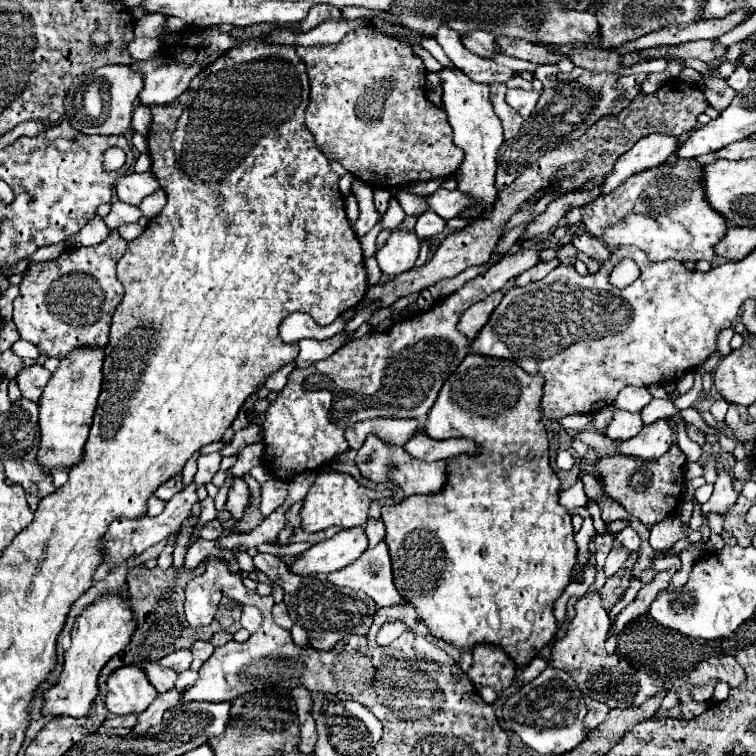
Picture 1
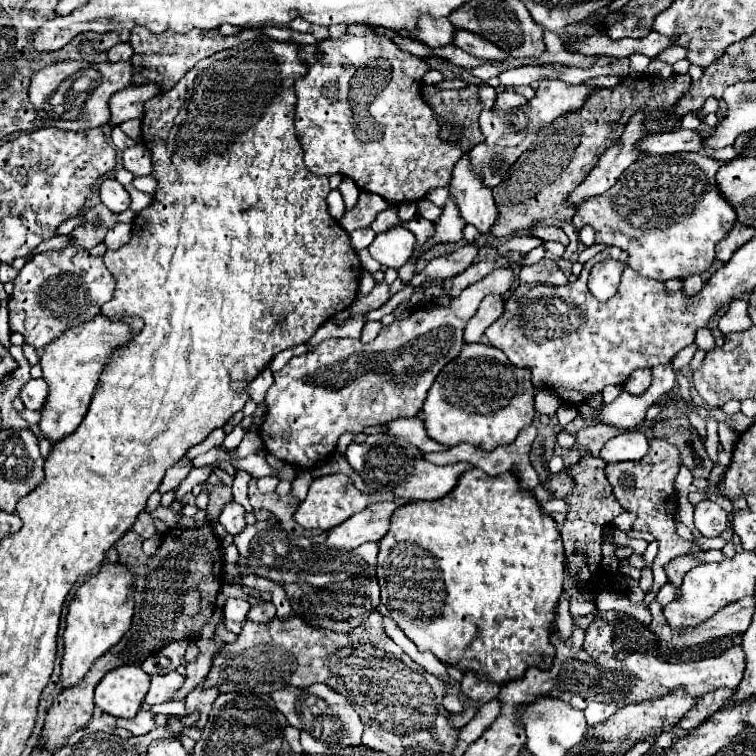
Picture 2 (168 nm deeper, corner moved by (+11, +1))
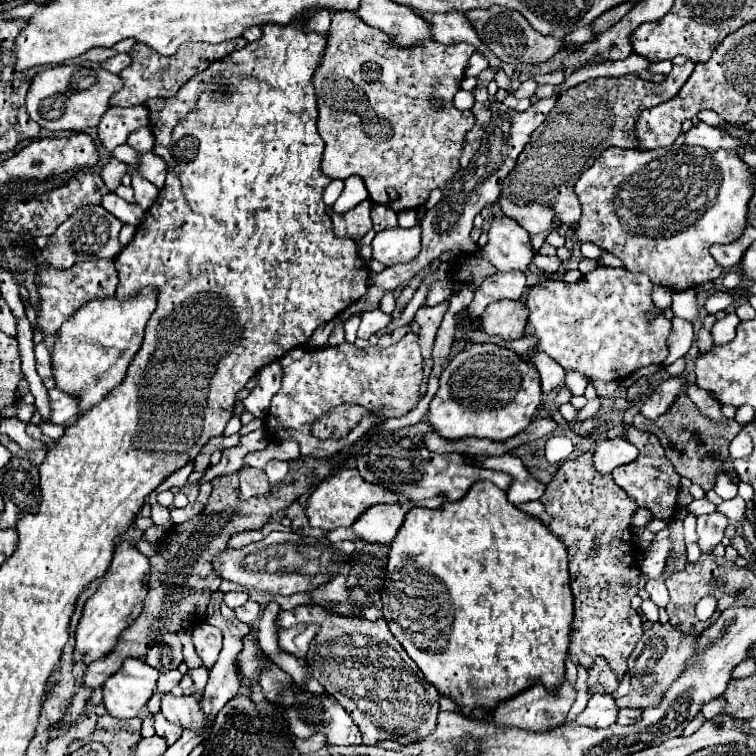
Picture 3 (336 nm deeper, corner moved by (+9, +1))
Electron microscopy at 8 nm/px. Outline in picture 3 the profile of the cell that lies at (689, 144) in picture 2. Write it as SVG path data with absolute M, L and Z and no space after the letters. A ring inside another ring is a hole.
M697 123L683 135L683 145L691 145L691 147L699 145L699 147L705 147L707 151L715 151L715 149L733 151L733 149L739 149L741 141L729 135L723 127L711 127L707 123Z

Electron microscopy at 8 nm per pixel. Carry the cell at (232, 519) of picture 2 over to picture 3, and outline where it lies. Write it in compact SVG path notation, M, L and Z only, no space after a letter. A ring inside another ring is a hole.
M241 531L241 533L235 533L231 539L229 539L229 547L233 549L239 549L239 547L245 547L253 541L261 541L263 539L263 533L261 531Z

